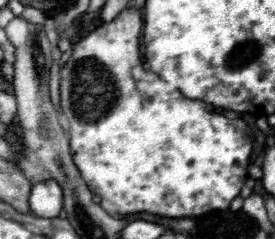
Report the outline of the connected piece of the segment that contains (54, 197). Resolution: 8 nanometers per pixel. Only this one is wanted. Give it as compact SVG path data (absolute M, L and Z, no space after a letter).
M46 180L32 186L30 210L40 218L56 218L62 210L62 188L56 180Z

